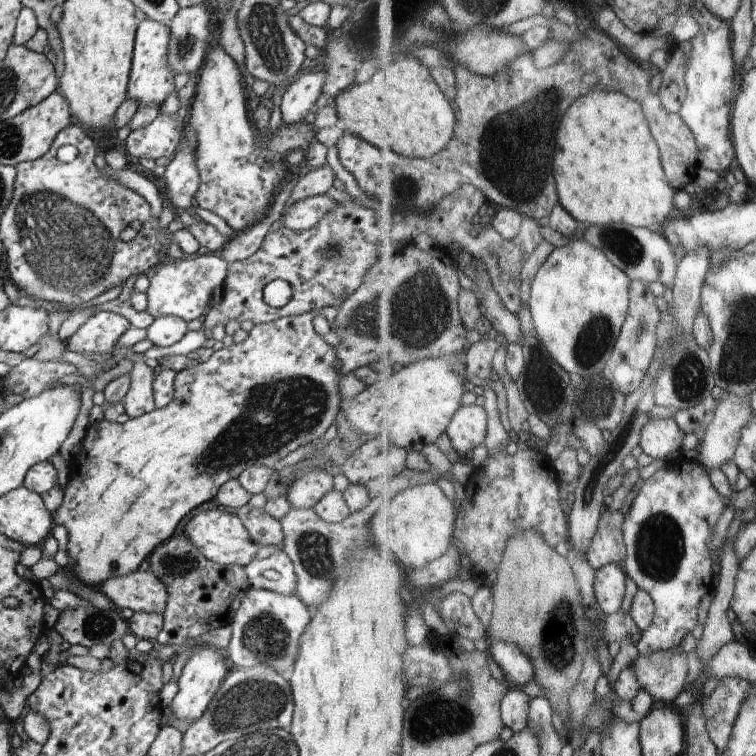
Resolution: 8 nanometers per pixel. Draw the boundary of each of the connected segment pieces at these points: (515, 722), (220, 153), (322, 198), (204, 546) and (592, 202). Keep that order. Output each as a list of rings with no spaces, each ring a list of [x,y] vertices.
[[[513,688],[504,699],[502,710],[504,720],[515,733],[529,727],[533,700],[532,696],[518,688]]]
[[[220,44],[213,45],[206,52],[206,64],[202,64],[199,70],[191,116],[187,120],[196,131],[198,141],[196,166],[201,183],[194,201],[196,206],[214,212],[240,233],[265,217],[273,204],[272,196],[284,182],[286,156],[294,150],[307,152],[315,142],[316,128],[304,120],[290,126],[281,123],[273,134],[260,134],[248,120],[238,65]]]
[[[325,193],[294,202],[280,218],[283,227],[302,232],[314,228],[314,224],[329,215],[336,206],[336,200]]]
[[[207,510],[189,520],[185,526],[184,536],[210,561],[218,564],[239,564],[244,567],[252,562],[261,548],[251,538],[238,515],[226,510]]]
[[[593,89],[570,107],[562,128],[562,156],[557,155],[561,203],[578,220],[590,224],[664,225],[676,207],[677,188],[670,180],[658,140],[638,99],[620,91]]]

